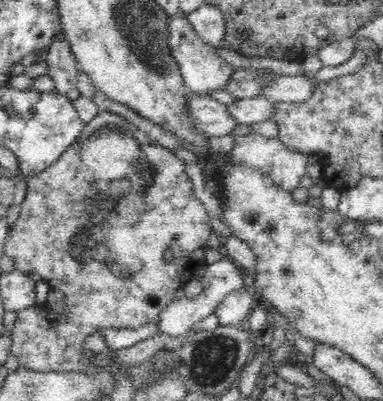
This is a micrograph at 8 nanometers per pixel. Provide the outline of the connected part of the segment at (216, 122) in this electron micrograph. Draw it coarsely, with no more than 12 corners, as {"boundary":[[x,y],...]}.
{"boundary":[[189,90],[190,111],[208,136],[232,134],[240,122],[228,105]]}

